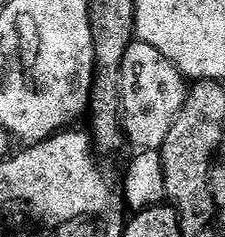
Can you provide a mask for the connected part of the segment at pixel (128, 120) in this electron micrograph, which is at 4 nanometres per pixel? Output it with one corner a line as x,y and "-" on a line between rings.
133,39
126,47
121,61
120,71
120,115
124,126
124,135
129,146
136,145
137,150
154,149
159,151
174,127
174,119
182,111
188,98
190,85
184,76
162,55
162,51

